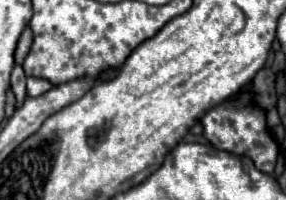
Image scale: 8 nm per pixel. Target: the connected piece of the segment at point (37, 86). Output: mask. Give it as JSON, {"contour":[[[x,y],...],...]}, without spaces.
{"contour":[[[29,77],[27,79],[27,95],[29,97],[39,97],[43,93],[47,93],[53,85],[49,85],[49,81],[45,79],[35,79],[35,77]]]}

